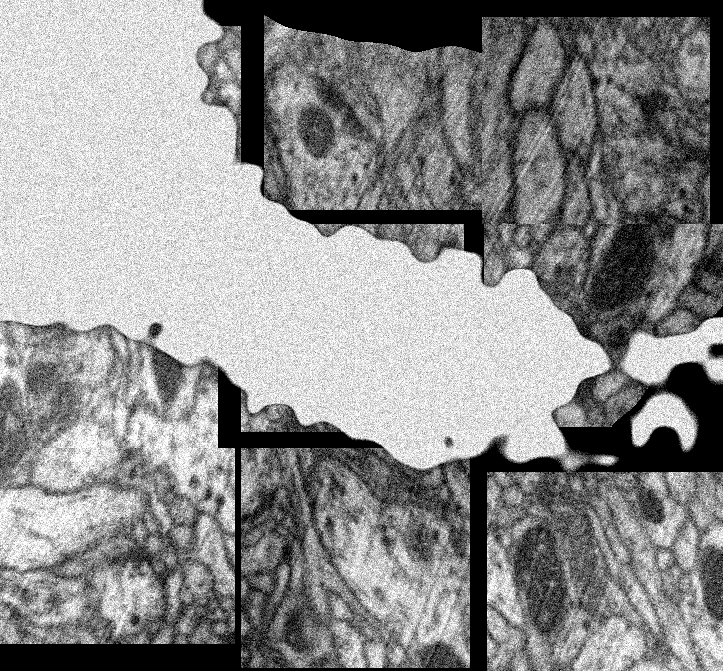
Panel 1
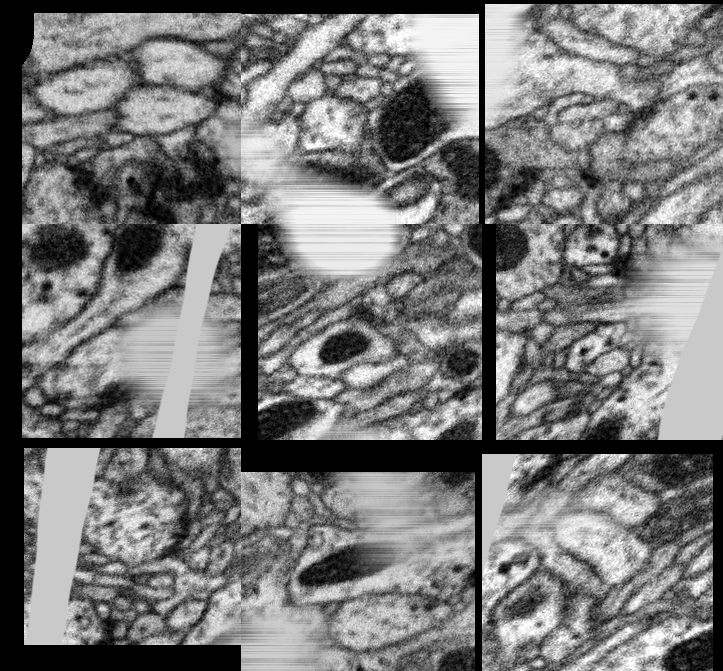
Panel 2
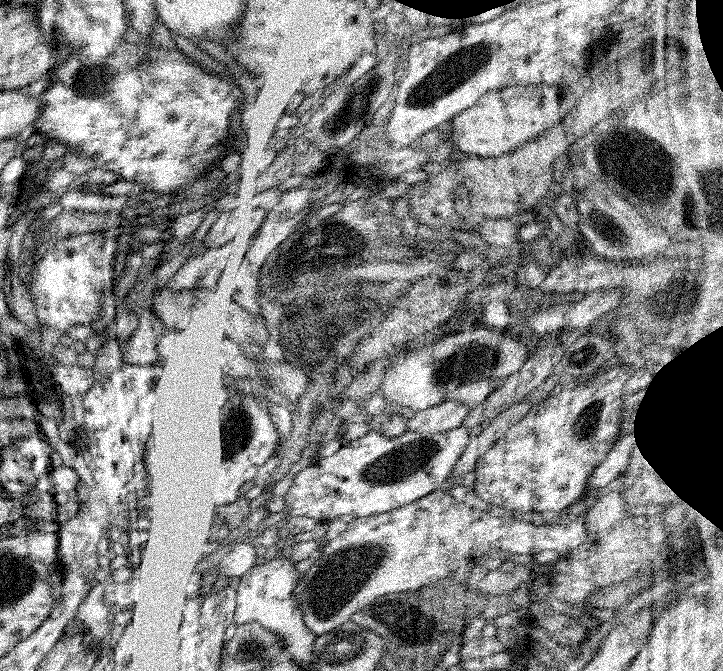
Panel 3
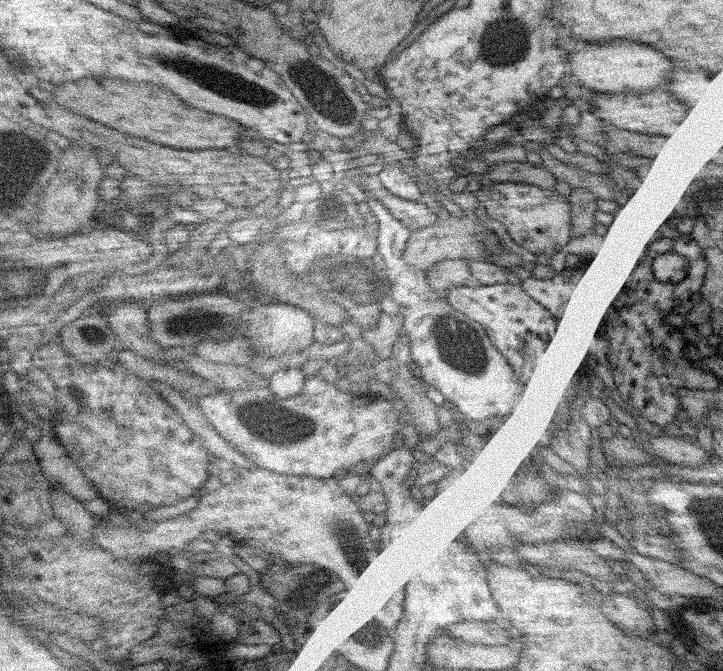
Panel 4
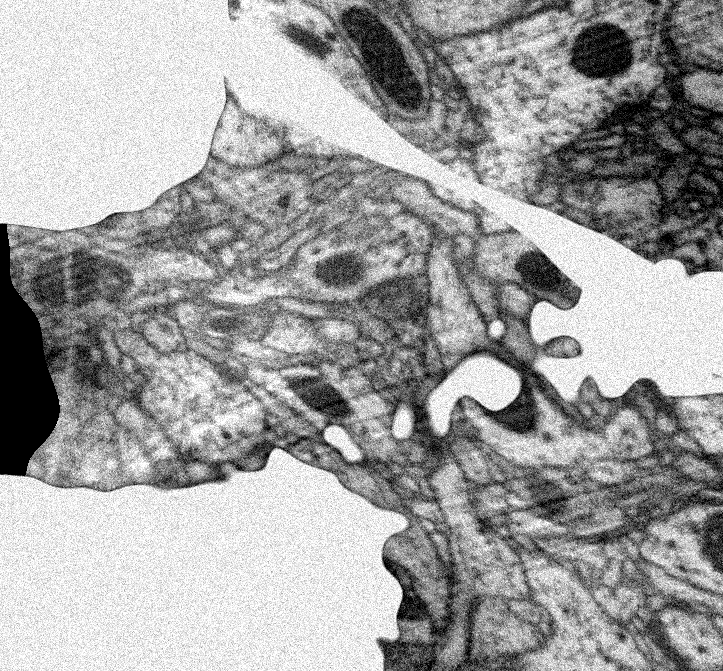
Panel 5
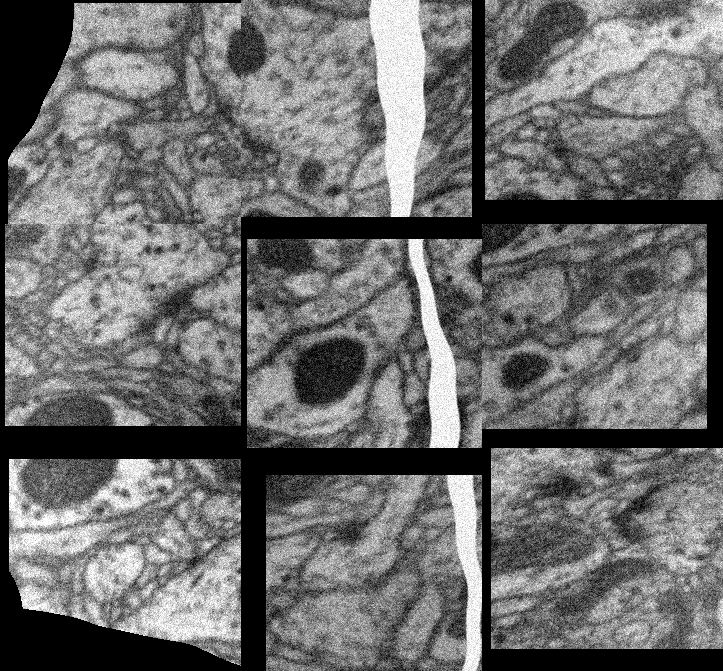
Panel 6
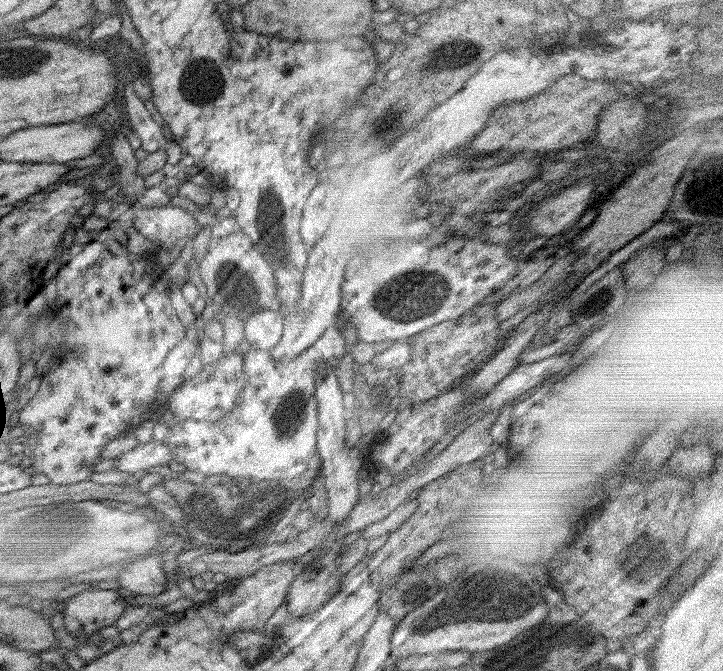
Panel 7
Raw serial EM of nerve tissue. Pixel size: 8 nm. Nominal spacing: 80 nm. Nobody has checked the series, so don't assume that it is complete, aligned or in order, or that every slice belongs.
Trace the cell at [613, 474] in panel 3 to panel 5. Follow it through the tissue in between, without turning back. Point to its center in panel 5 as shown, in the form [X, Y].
[127, 413]

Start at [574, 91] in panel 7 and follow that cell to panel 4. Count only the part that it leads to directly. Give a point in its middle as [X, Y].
[138, 108]

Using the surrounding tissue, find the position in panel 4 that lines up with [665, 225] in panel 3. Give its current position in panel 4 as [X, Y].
[8, 212]

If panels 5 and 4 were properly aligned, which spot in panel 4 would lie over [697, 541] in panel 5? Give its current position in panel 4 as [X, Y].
[689, 529]

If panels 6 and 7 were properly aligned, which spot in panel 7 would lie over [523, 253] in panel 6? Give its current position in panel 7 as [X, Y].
[454, 315]

